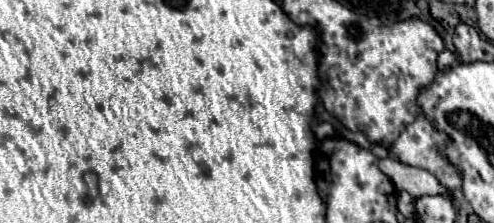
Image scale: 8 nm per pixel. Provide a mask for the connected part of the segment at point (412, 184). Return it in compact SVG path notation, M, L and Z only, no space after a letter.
M392 156L378 160L380 170L394 182L398 190L406 190L412 198L420 198L424 194L442 194L446 188L428 172L422 168L410 168L402 162L398 162Z

